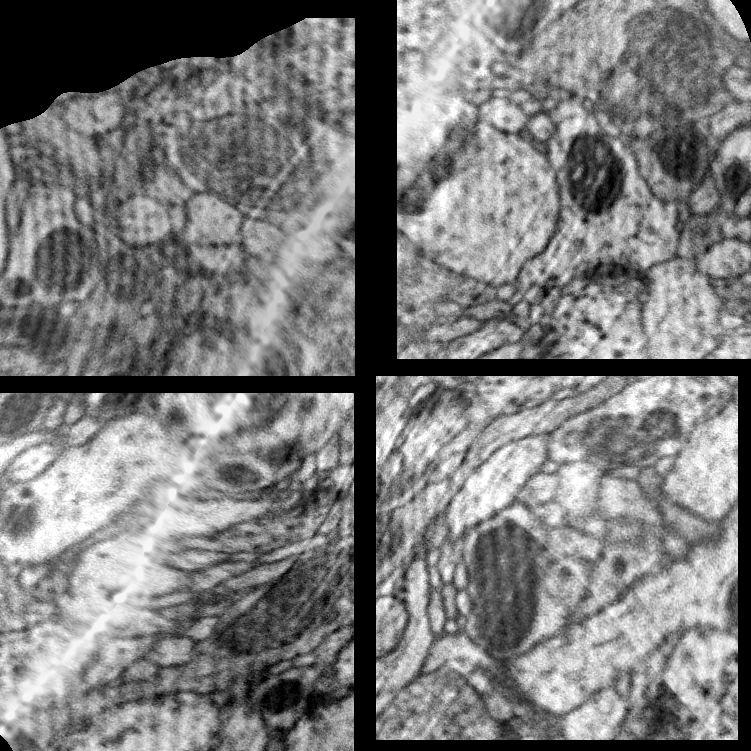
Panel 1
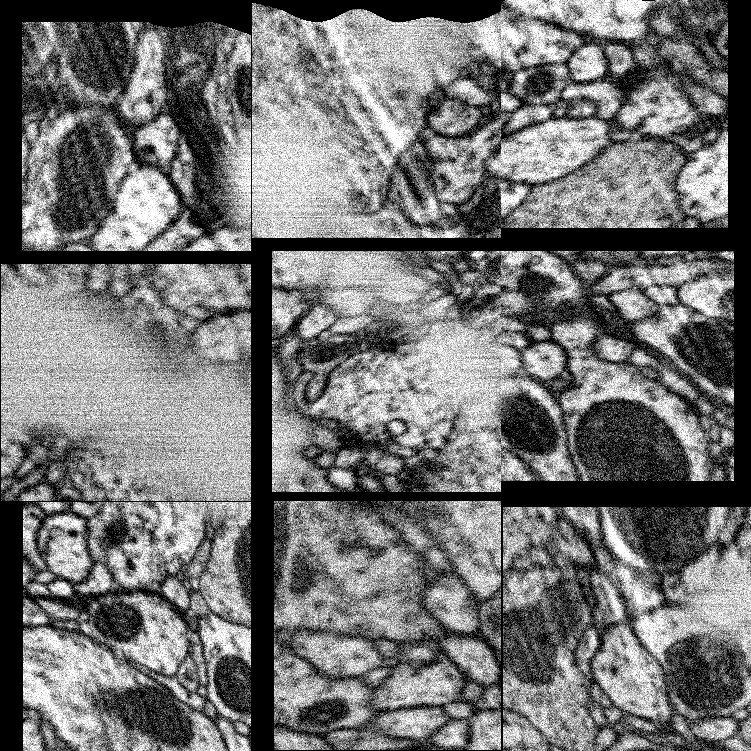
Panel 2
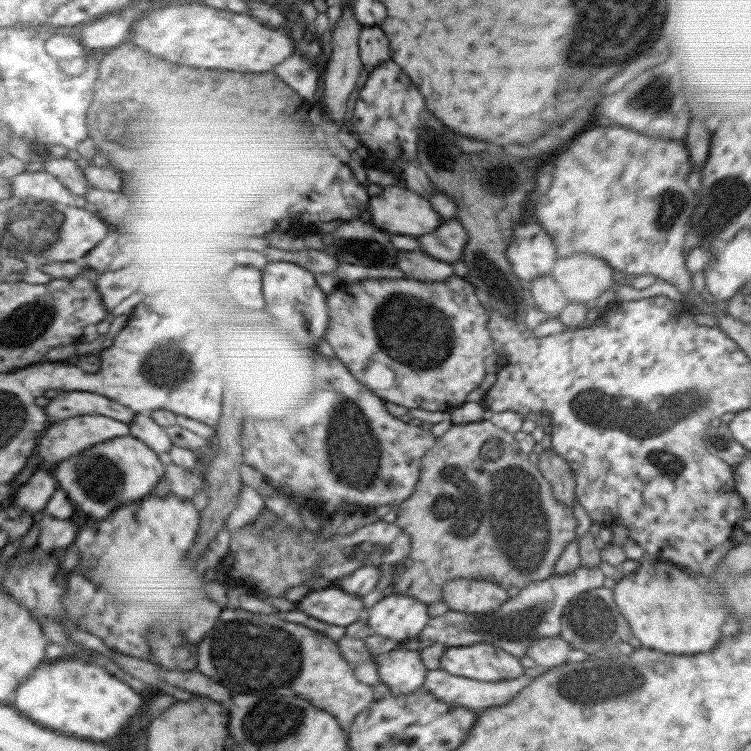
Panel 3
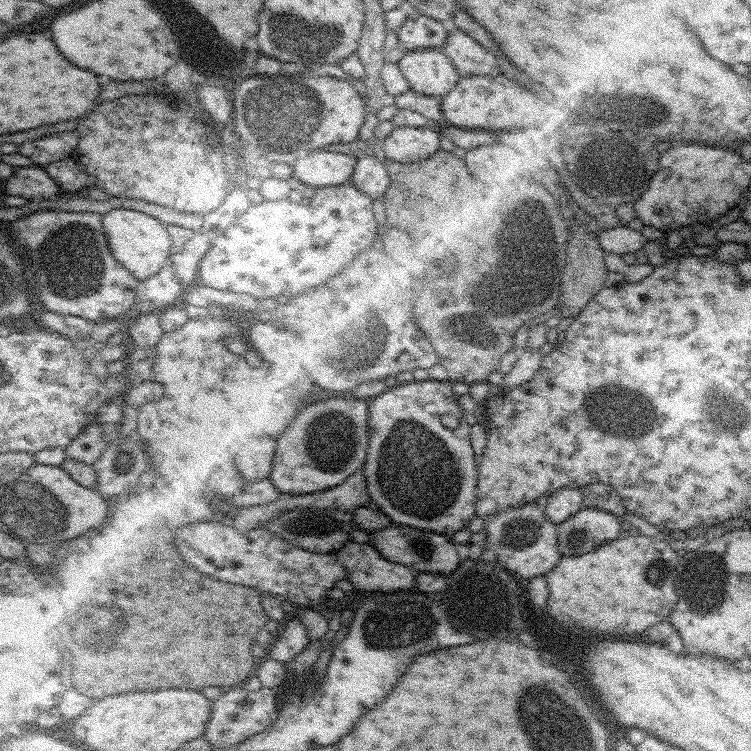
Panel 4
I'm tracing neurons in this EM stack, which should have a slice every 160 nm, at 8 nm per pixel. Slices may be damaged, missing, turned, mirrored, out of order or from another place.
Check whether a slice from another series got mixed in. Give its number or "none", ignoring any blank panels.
1

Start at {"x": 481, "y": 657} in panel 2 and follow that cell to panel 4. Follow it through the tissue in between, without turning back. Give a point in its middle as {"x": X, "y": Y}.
{"x": 321, "y": 168}

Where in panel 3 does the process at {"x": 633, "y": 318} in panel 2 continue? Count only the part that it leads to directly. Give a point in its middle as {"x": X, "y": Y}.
{"x": 116, "y": 287}

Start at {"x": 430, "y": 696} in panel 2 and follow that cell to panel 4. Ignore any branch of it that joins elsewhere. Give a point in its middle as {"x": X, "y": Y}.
{"x": 406, "y": 144}

